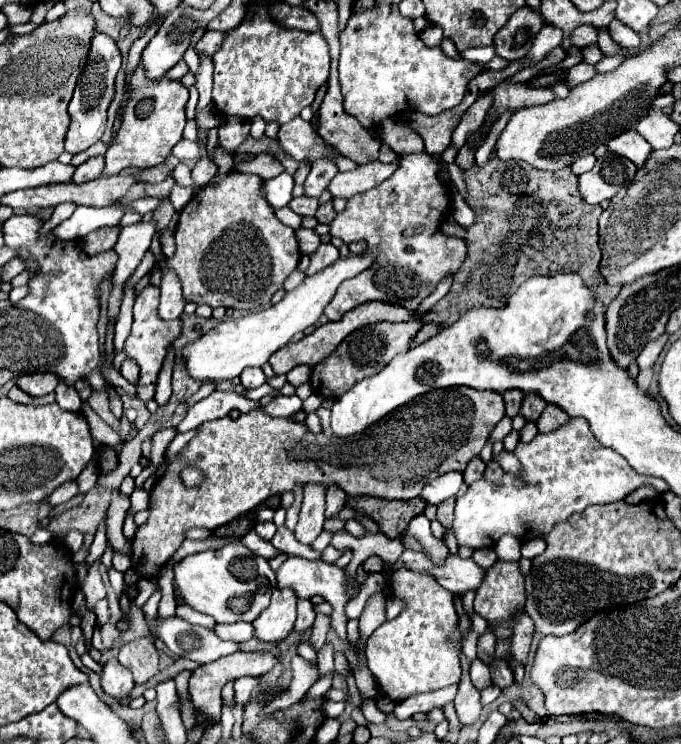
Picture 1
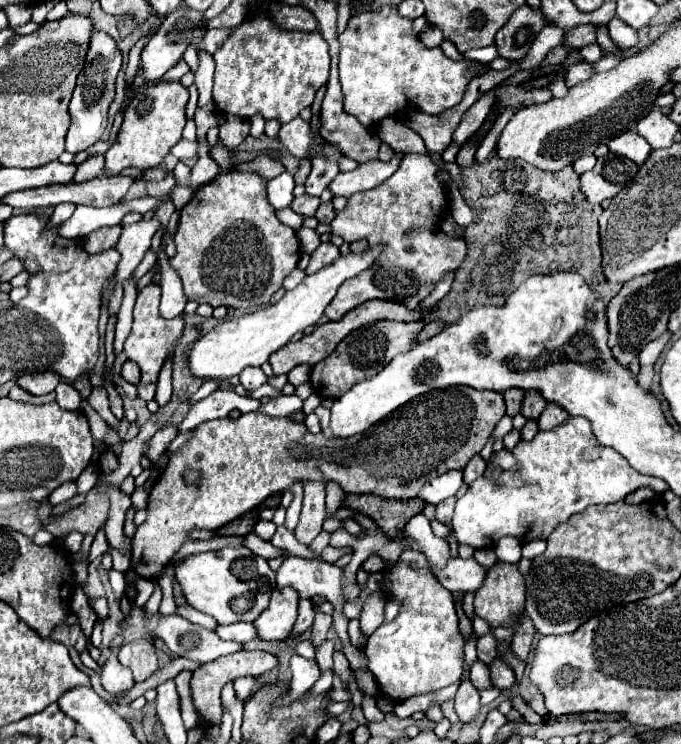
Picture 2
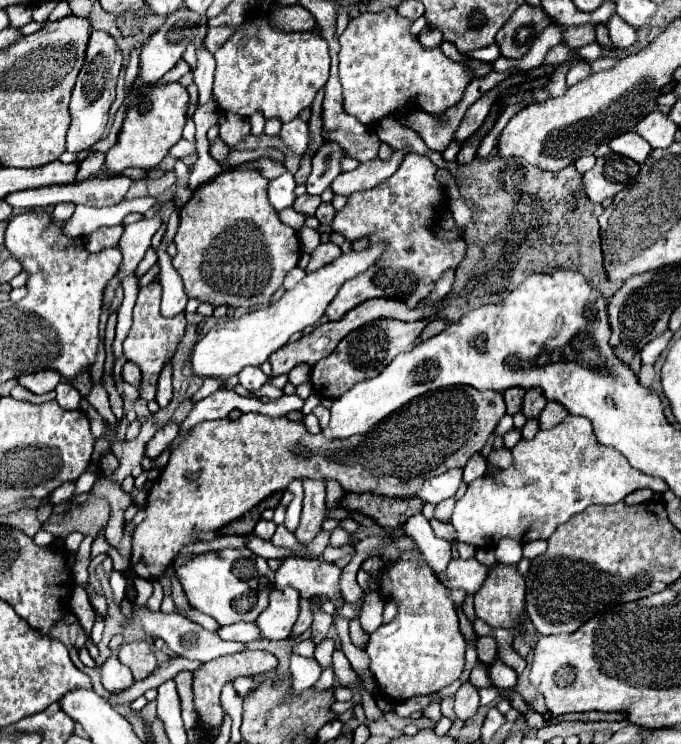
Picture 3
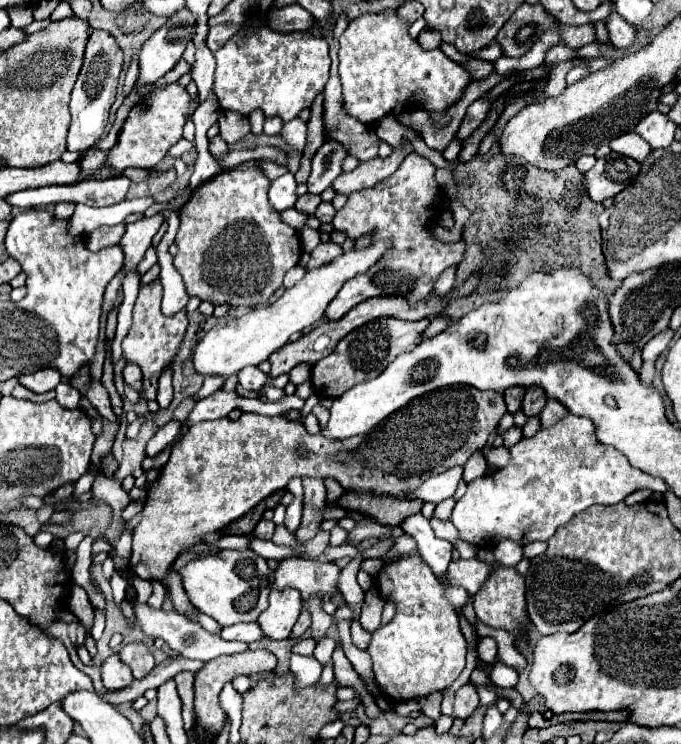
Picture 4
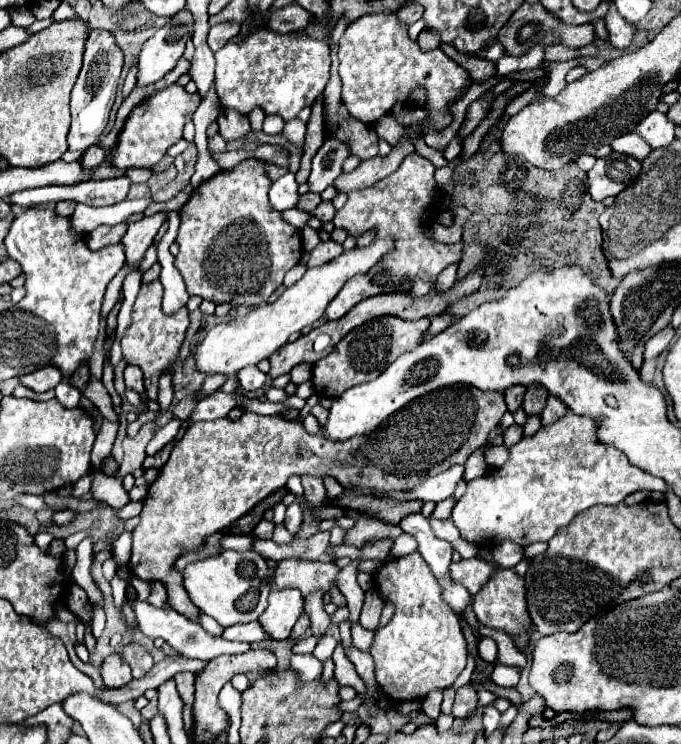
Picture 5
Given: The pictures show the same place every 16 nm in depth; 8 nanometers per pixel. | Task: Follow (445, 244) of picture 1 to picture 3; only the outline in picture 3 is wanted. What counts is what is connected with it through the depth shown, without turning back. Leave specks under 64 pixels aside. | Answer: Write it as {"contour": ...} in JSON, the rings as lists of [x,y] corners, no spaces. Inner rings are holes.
{"contour":[[[408,154],[400,168],[390,178],[380,182],[376,188],[354,192],[352,196],[348,196],[346,206],[340,212],[336,212],[332,220],[334,232],[350,234],[352,240],[368,236],[372,244],[378,240],[386,240],[390,242],[390,246],[380,256],[380,260],[372,268],[368,268],[368,272],[358,274],[356,278],[344,282],[336,298],[326,308],[326,316],[330,320],[340,320],[360,302],[378,296],[382,298],[410,296],[408,306],[416,306],[434,290],[434,282],[440,278],[440,274],[448,268],[456,268],[464,258],[466,250],[464,240],[446,242],[436,238],[432,230],[438,208],[444,202],[444,192],[434,178],[436,166],[424,156],[418,158],[410,156],[416,154]]]}

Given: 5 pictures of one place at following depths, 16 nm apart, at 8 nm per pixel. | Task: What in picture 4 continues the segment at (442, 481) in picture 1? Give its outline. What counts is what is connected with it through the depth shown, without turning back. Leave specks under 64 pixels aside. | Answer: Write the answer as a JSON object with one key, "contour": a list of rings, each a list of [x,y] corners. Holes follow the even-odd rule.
{"contour":[[[454,466],[454,468],[450,468],[448,472],[444,472],[440,476],[432,476],[428,480],[424,480],[424,484],[420,488],[416,488],[414,492],[410,492],[406,496],[396,494],[396,498],[402,498],[402,500],[406,500],[406,498],[420,498],[424,502],[438,504],[438,502],[454,496],[454,490],[456,490],[458,482],[462,480],[462,470],[464,470],[462,466]]]}

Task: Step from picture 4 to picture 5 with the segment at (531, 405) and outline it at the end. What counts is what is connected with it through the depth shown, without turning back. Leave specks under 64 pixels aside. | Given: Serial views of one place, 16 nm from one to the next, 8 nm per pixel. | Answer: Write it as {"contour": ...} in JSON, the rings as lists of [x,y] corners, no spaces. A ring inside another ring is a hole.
{"contour":[[[530,384],[526,390],[526,400],[524,400],[522,408],[528,416],[540,414],[546,406],[546,400],[548,400],[548,390],[542,384]]]}

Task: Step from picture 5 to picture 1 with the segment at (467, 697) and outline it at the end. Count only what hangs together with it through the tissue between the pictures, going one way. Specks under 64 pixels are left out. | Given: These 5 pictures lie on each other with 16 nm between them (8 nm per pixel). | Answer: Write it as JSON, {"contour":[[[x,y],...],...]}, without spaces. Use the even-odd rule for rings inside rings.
{"contour":[[[460,654],[462,676],[460,681],[460,688],[456,694],[456,712],[462,724],[474,724],[482,712],[482,704],[480,704],[480,692],[472,686],[469,675],[469,663],[465,654]]]}

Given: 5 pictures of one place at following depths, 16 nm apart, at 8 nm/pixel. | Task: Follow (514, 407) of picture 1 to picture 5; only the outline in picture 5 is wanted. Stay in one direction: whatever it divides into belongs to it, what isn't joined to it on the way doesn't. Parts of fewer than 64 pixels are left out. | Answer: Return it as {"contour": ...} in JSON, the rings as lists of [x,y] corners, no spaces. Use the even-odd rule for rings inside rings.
{"contour":[[[512,386],[512,388],[508,388],[508,390],[504,392],[506,404],[508,404],[508,410],[510,410],[510,412],[516,412],[516,410],[522,406],[522,402],[524,402],[524,392],[526,392],[526,386]]]}

